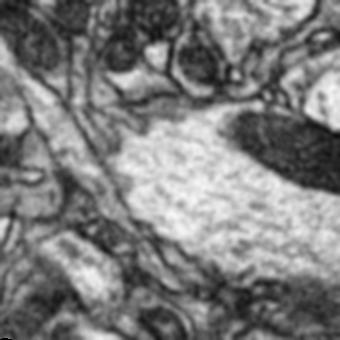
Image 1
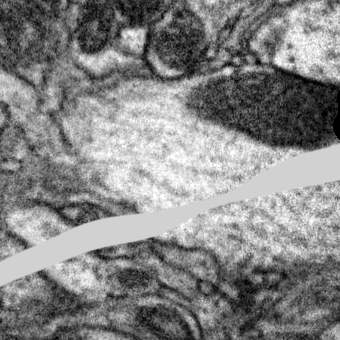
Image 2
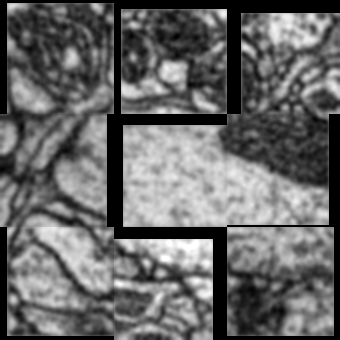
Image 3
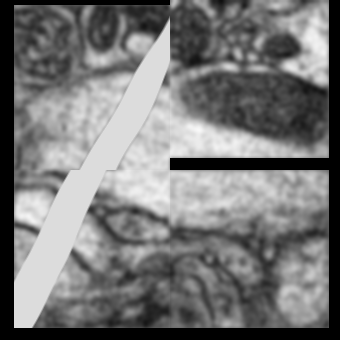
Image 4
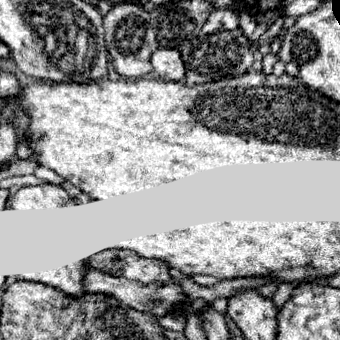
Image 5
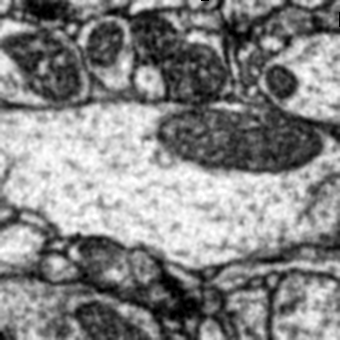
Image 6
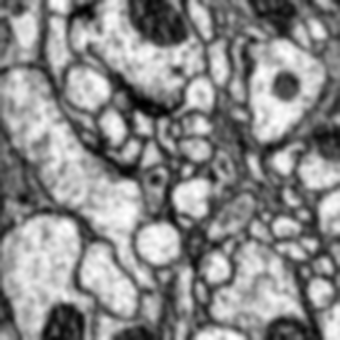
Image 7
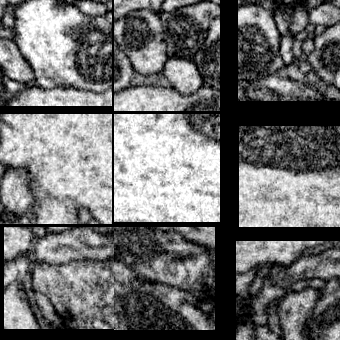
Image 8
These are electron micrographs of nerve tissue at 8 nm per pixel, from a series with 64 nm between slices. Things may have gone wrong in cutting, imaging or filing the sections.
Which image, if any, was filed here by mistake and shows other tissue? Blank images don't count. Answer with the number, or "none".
7

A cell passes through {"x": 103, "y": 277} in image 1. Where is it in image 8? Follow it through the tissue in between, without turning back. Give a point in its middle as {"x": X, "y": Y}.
{"x": 245, "y": 187}

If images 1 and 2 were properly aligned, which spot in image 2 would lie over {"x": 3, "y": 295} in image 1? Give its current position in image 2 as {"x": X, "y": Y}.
{"x": 2, "y": 301}

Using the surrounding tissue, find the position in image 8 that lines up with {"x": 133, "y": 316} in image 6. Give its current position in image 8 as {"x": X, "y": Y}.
{"x": 166, "y": 299}

